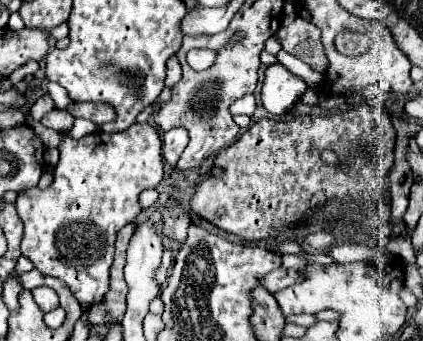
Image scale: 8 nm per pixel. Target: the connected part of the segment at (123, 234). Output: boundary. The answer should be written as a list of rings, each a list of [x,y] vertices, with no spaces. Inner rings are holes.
[[[136,222],[126,224],[118,232],[116,240],[116,254],[114,254],[114,264],[110,268],[110,292],[106,294],[106,302],[100,306],[92,306],[88,312],[88,322],[90,324],[108,324],[108,322],[120,322],[124,312],[126,312],[126,294],[128,286],[124,282],[124,260],[126,260],[126,248],[130,242],[130,236],[134,234]]]

